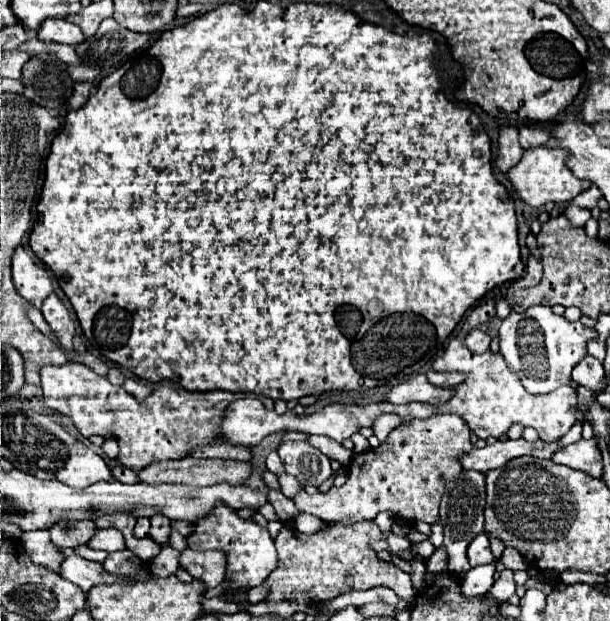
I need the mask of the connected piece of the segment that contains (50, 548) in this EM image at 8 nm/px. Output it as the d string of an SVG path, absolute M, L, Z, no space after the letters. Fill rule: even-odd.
M36 530L36 532L22 532L20 544L30 554L32 564L38 564L42 568L48 568L52 572L60 572L60 564L64 562L64 556L60 548L56 548L50 540L48 530Z

